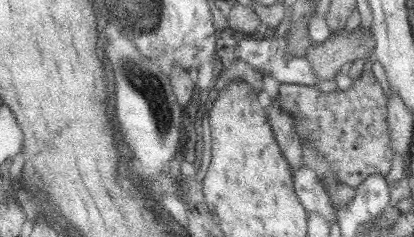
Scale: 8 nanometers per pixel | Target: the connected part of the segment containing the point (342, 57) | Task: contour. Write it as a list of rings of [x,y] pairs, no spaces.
[[[358,28],[346,33],[331,31],[323,43],[310,43],[303,59],[311,65],[319,80],[333,80],[335,73],[346,63],[354,63],[371,53],[370,31]]]

